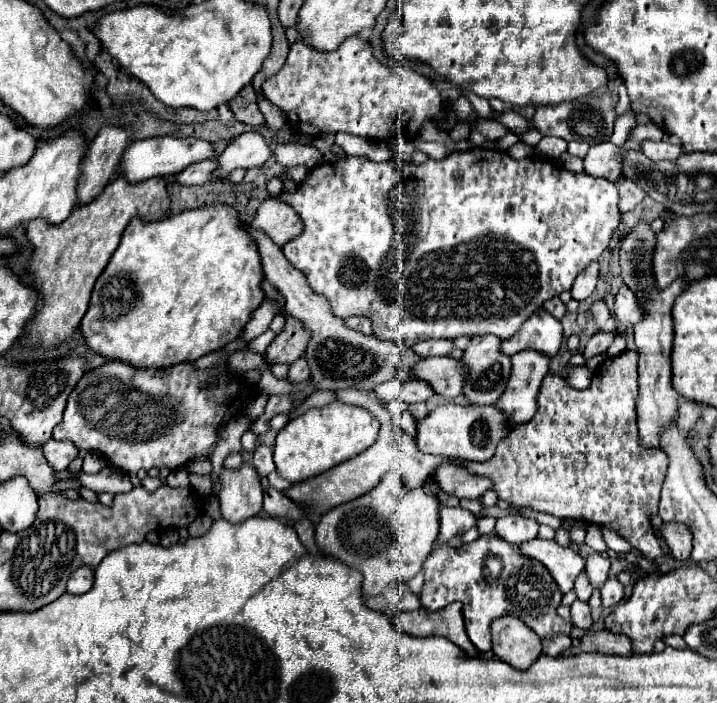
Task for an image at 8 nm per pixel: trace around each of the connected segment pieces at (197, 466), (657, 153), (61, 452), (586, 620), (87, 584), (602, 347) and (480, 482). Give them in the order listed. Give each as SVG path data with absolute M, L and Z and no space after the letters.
M196 458L192 464L188 464L186 468L190 474L198 474L198 476L210 476L212 472L212 466L210 466L210 460L206 462L206 458Z
M646 140L642 144L642 152L650 158L650 160L676 160L682 156L682 148L670 142L654 142L654 140Z
M48 440L44 446L44 456L50 462L50 466L60 472L68 470L70 462L78 456L78 450L74 448L72 442L58 442L58 440Z
M576 600L576 602L570 606L570 610L572 610L572 624L574 624L576 628L590 630L592 618L590 618L590 608L588 608L588 604Z
M80 566L76 572L72 572L72 576L68 578L68 594L84 594L92 588L94 582L94 570L90 566Z
M596 332L596 334L588 340L588 344L586 344L586 348L584 348L584 356L590 358L590 356L594 356L594 354L606 352L606 350L612 346L612 340L616 340L616 334L614 334L614 332Z
M458 464L440 466L434 480L442 492L452 494L458 500L476 500L490 488L488 478L472 476L466 468L460 468Z

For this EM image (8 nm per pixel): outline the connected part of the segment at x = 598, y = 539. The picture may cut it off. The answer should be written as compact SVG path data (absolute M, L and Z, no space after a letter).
M595 526L587 529L584 543L599 553L604 553L608 549L600 529Z

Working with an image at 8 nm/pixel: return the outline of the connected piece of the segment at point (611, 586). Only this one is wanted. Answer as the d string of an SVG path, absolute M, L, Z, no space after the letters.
M614 576L608 578L606 584L600 588L602 592L602 606L604 608L614 608L616 604L620 604L624 600L624 584Z

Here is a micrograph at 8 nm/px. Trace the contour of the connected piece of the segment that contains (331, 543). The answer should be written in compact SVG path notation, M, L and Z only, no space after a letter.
M388 474L368 494L360 496L358 500L340 504L340 506L328 510L326 514L322 514L320 522L316 524L314 538L316 538L318 548L326 556L332 556L362 572L362 576L364 576L362 594L364 596L378 596L386 590L388 584L406 582L422 570L422 564L428 558L428 554L434 548L436 538L438 538L438 510L440 510L440 504L436 498L428 496L422 488L408 490L402 486L402 482L396 474Z

